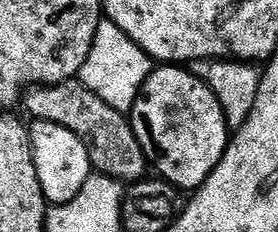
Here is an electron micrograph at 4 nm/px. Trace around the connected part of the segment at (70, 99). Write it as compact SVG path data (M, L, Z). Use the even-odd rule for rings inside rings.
M71 79L61 85L34 87L25 97L26 109L31 113L31 118L68 127L78 136L86 145L86 150L90 153L90 164L97 172L106 177L115 177L123 183L137 183L147 176L148 162L134 137L134 132L130 130L129 120L108 107L95 93L85 89L81 81Z

